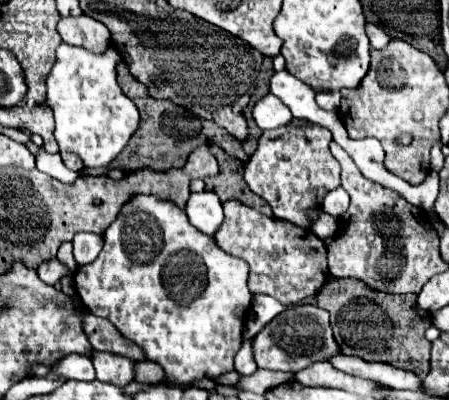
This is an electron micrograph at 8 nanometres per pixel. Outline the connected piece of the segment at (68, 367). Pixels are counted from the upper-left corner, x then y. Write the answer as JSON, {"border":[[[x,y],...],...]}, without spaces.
{"border":[[[66,356],[66,360],[60,360],[58,366],[54,366],[52,370],[58,372],[60,376],[66,376],[70,380],[84,380],[84,382],[92,382],[96,379],[94,366],[88,362],[90,358],[84,356]]]}

